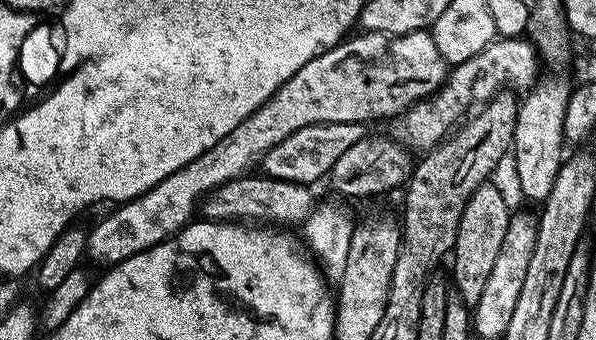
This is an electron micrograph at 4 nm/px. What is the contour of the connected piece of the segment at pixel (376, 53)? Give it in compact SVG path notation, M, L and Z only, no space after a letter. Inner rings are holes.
M364 31L359 35L363 36L357 36L353 40L344 38L333 50L313 58L313 62L305 62L305 66L301 66L301 70L297 70L297 74L293 74L289 82L280 86L256 112L249 114L249 118L245 118L241 126L229 130L229 134L225 134L225 138L221 138L217 146L205 150L205 154L193 158L193 162L189 162L181 170L169 174L169 178L153 186L143 196L112 207L111 213L95 229L86 233L86 259L91 259L95 264L103 264L102 266L120 264L125 262L125 258L133 258L133 254L141 254L157 246L162 240L174 236L192 223L199 201L208 192L225 182L236 180L238 176L248 175L254 169L251 168L254 164L256 167L263 156L273 150L273 146L277 146L277 142L285 142L285 138L289 138L289 134L293 134L295 130L333 122L353 122L367 126L370 125L370 120L390 121L407 108L412 108L419 100L432 96L449 75L449 65L441 58L430 31L410 32L404 36L386 36L380 32Z

